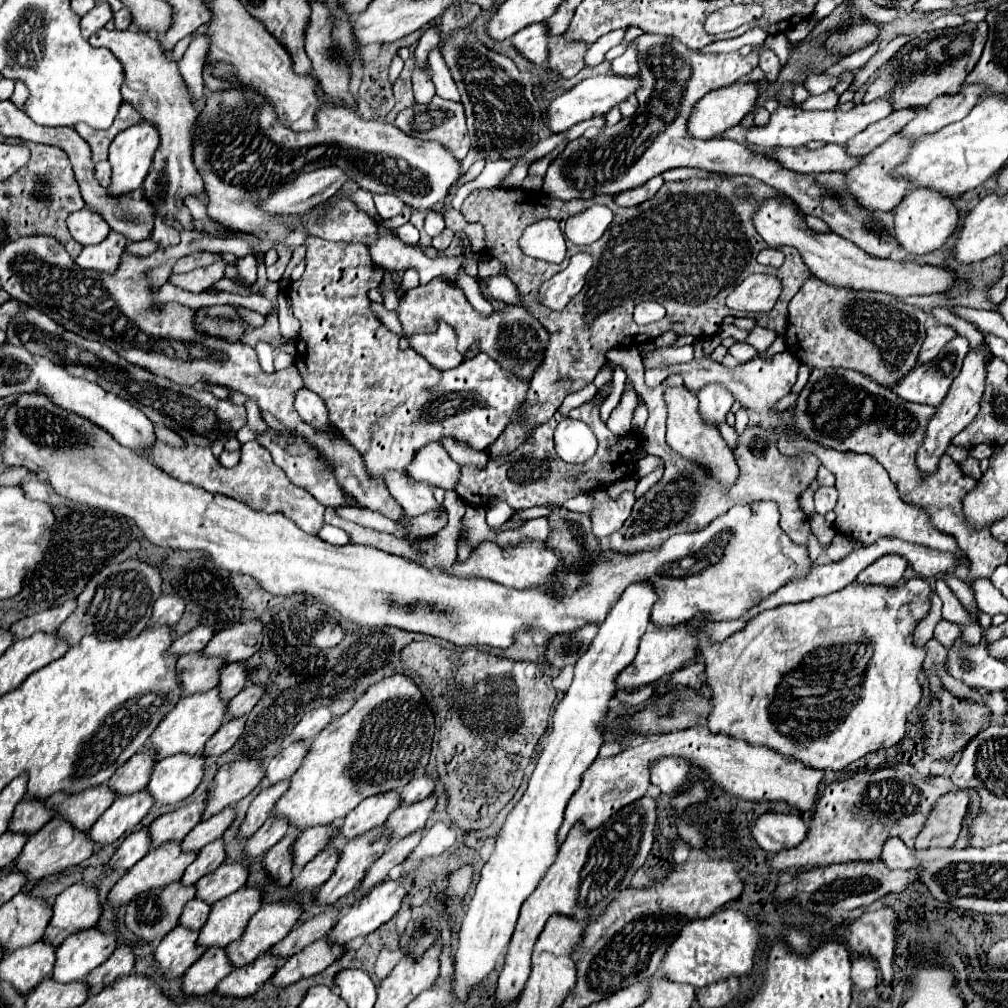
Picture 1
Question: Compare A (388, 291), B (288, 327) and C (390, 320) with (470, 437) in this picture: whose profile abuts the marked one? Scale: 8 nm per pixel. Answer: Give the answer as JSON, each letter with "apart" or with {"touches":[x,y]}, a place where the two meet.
{"A":{"touches":[382,277]},"B":{"touches":[293,313]},"C":{"touches":[382,321]}}

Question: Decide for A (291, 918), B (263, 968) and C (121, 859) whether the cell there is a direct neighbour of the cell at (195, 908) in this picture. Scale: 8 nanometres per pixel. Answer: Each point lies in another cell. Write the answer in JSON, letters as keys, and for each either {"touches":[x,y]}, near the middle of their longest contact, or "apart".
{"A":"apart","B":"apart","C":"apart"}

